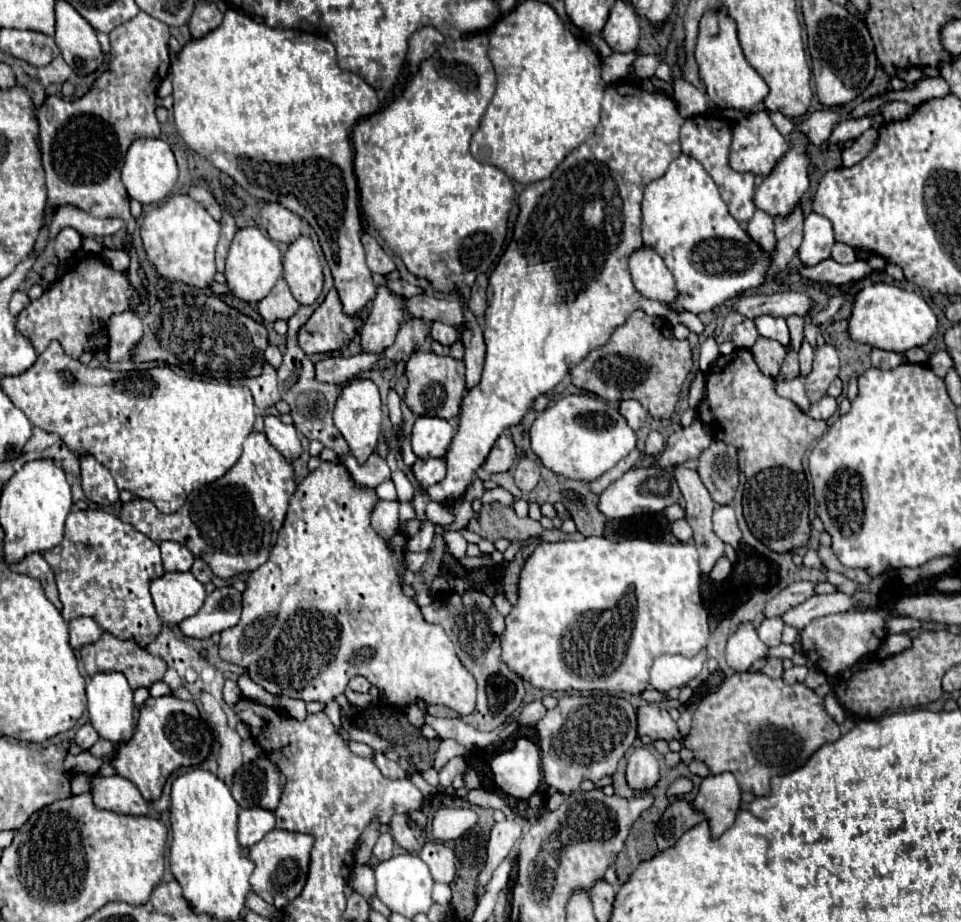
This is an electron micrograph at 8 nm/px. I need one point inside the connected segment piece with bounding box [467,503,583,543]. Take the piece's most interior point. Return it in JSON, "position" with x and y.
{"position":[495,521]}

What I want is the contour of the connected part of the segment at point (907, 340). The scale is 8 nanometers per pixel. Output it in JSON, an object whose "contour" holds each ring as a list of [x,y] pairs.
{"contour":[[[873,283],[863,287],[855,297],[855,309],[849,319],[849,333],[859,343],[869,343],[871,347],[905,353],[913,347],[925,345],[937,331],[937,315],[929,303],[913,291],[899,289],[887,283]]]}

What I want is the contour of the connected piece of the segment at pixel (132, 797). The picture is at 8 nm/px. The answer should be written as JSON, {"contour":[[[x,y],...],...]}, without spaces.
{"contour":[[[115,775],[115,777],[93,777],[91,779],[91,795],[93,803],[99,809],[125,813],[125,815],[145,815],[147,801],[141,797],[139,789]]]}

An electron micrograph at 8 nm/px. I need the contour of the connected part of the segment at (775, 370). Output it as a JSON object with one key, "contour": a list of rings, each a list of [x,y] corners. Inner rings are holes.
{"contour":[[[759,337],[757,343],[751,347],[751,353],[755,357],[755,363],[759,365],[761,373],[767,377],[779,377],[779,369],[783,365],[783,359],[787,355],[785,347],[773,339]]]}

